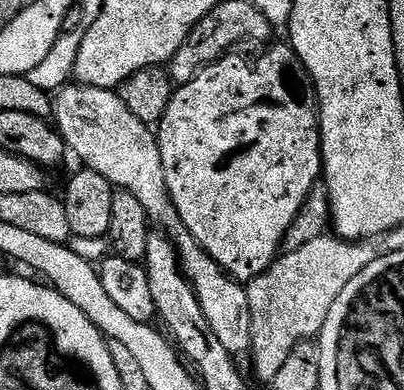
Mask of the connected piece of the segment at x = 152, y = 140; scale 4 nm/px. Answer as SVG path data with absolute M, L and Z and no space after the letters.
M68 84L53 98L53 122L66 147L82 161L86 169L100 172L112 186L129 191L145 208L148 219L166 233L179 254L179 261L187 283L193 288L213 328L217 340L225 344L232 356L245 355L251 349L251 318L246 289L226 273L197 244L185 228L177 208L172 204L165 184L164 165L158 137L150 125L129 112L116 91L93 89L92 86Z

